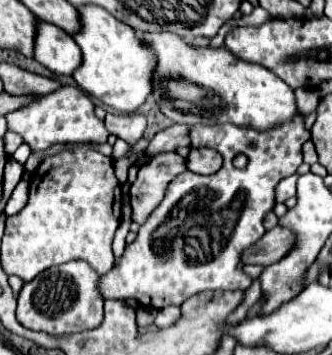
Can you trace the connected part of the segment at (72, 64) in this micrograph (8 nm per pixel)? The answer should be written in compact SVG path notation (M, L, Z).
M41 21L35 39L35 59L55 75L73 75L81 65L81 49L63 29Z

